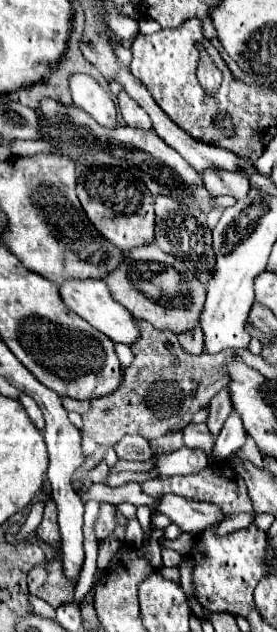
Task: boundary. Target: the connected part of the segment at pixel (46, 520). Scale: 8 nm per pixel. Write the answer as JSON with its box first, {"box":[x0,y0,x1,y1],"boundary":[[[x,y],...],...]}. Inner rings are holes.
{"box":[37,501,59,549],"boundary":[[[47,501],[47,505],[45,505],[43,521],[37,527],[37,535],[43,537],[43,541],[49,541],[53,547],[59,549],[59,527],[55,521],[55,503],[53,501]]]}

